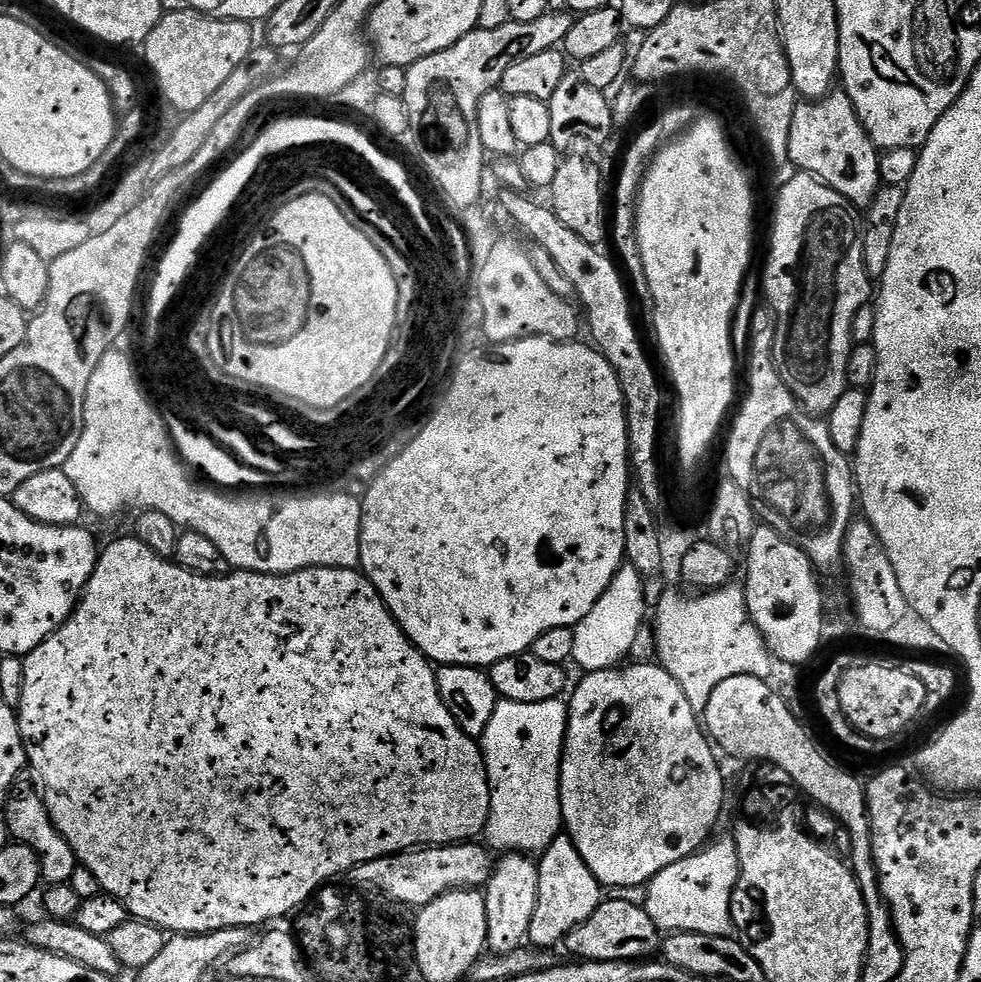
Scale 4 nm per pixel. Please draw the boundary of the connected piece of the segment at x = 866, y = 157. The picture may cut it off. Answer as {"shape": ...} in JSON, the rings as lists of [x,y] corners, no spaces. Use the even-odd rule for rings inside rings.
{"shape":[[[832,90],[815,102],[797,103],[790,122],[788,158],[793,169],[815,176],[856,206],[866,206],[881,187],[878,149],[843,90]]]}

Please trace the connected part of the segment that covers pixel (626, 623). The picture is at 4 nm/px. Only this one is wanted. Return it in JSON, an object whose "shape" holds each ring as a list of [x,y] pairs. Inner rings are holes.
{"shape":[[[629,562],[621,564],[602,596],[598,598],[598,602],[594,602],[594,608],[590,610],[590,614],[586,614],[586,618],[582,618],[582,622],[578,622],[575,626],[574,654],[571,659],[573,665],[577,664],[578,667],[584,668],[580,670],[585,673],[597,672],[623,665],[631,657],[634,638],[638,635],[638,630],[646,624],[646,616],[644,620],[644,582],[646,582],[645,577],[632,564]]]}

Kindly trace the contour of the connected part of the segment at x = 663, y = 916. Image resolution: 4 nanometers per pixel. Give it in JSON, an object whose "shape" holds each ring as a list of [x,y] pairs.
{"shape":[[[731,835],[713,839],[703,850],[666,866],[648,881],[642,906],[657,929],[669,932],[697,932],[727,936],[732,928],[732,891],[740,877],[735,839]]]}

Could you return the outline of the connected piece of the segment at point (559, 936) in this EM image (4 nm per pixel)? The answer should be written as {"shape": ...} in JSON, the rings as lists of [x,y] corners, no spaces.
{"shape":[[[561,834],[550,842],[550,846],[539,857],[538,867],[538,902],[534,906],[534,918],[530,918],[530,930],[528,931],[528,940],[531,941],[537,949],[551,949],[551,944],[559,945],[605,899],[605,889],[594,878],[590,866],[582,862],[582,854],[574,846],[574,842],[567,836]]]}

